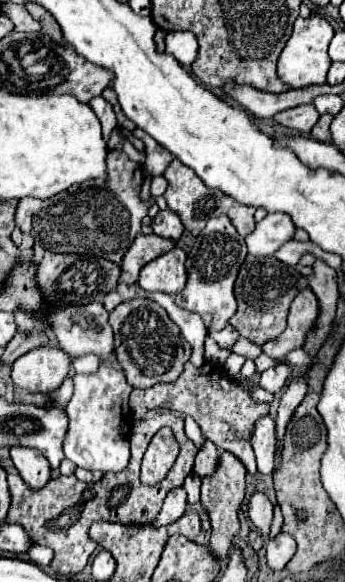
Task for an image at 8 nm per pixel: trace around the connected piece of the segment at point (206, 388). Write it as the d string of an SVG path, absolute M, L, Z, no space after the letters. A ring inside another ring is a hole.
M190 362L186 364L182 376L170 384L156 384L150 388L134 388L130 394L130 408L134 418L142 418L152 408L168 408L172 412L190 414L196 424L202 428L204 436L212 440L218 448L236 454L250 474L256 474L254 450L250 444L252 428L258 418L266 416L270 406L256 404L248 392L238 388L232 378L224 372L220 364L204 364L202 368L194 368Z

